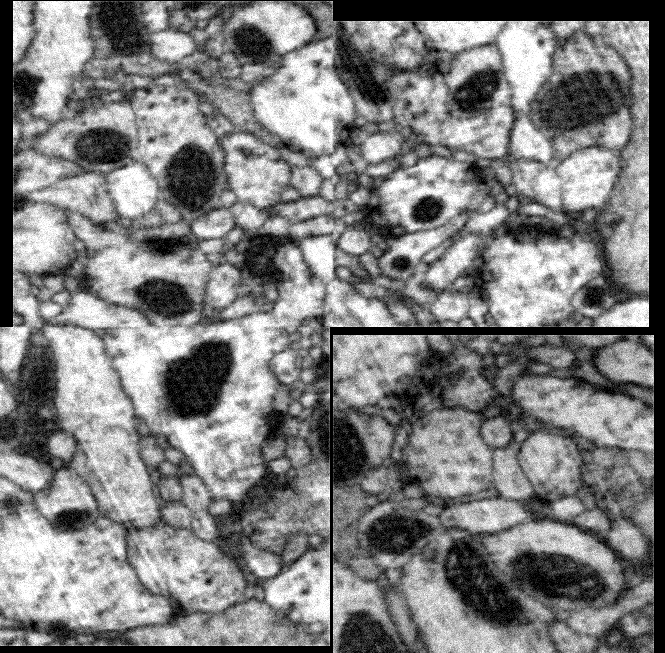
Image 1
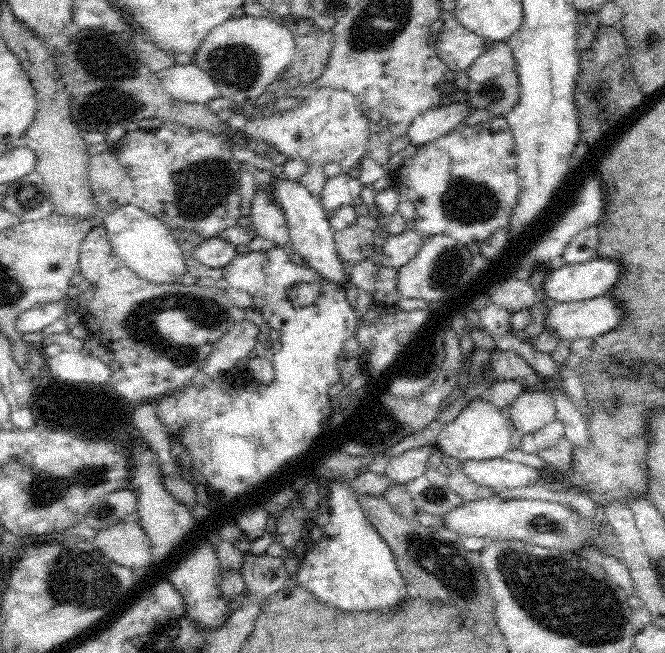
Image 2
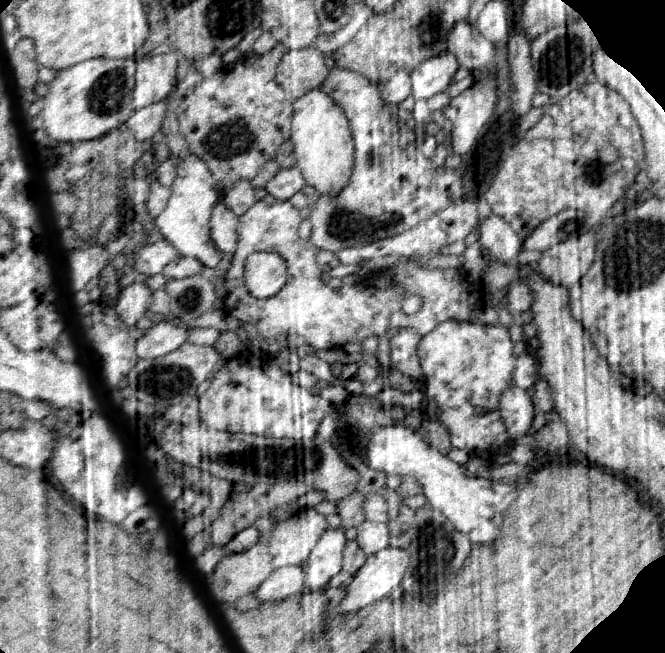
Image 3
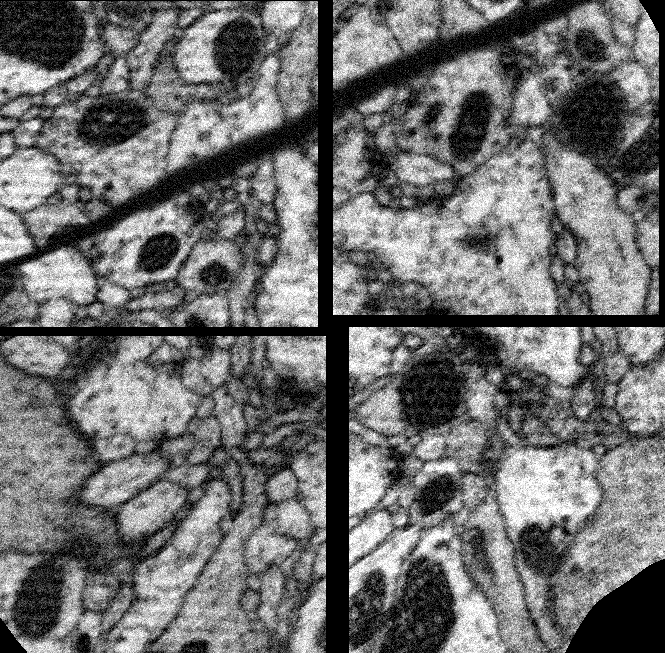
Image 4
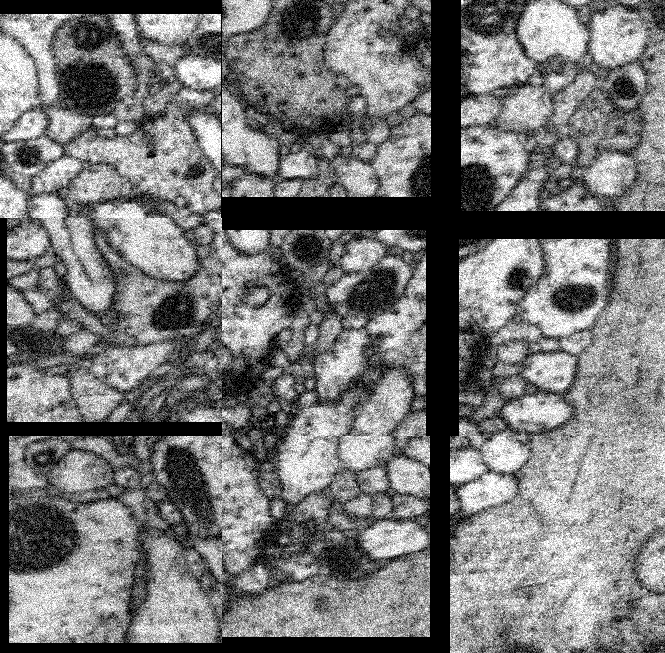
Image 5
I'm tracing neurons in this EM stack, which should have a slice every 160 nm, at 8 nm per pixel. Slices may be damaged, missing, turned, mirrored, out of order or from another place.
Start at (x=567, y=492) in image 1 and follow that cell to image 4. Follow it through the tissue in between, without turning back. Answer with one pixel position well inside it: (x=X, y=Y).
(x=266, y=547)

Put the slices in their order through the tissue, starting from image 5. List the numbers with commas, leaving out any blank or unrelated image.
5, 3, 2, 4, 1

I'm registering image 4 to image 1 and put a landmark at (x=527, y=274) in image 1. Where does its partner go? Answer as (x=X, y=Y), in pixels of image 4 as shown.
(x=138, y=384)

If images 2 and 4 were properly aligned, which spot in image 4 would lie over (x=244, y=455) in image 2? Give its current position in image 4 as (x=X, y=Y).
(x=505, y=254)

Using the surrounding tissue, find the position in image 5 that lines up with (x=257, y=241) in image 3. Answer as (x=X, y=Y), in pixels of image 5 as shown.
(x=228, y=257)

